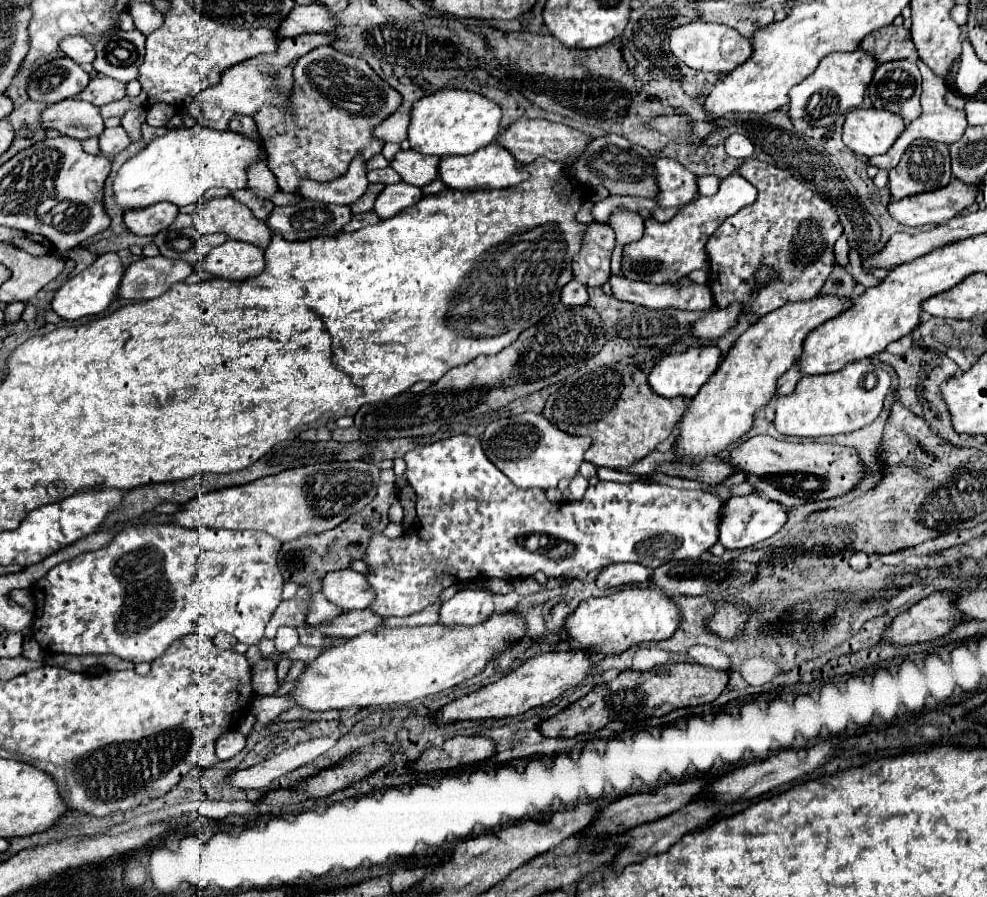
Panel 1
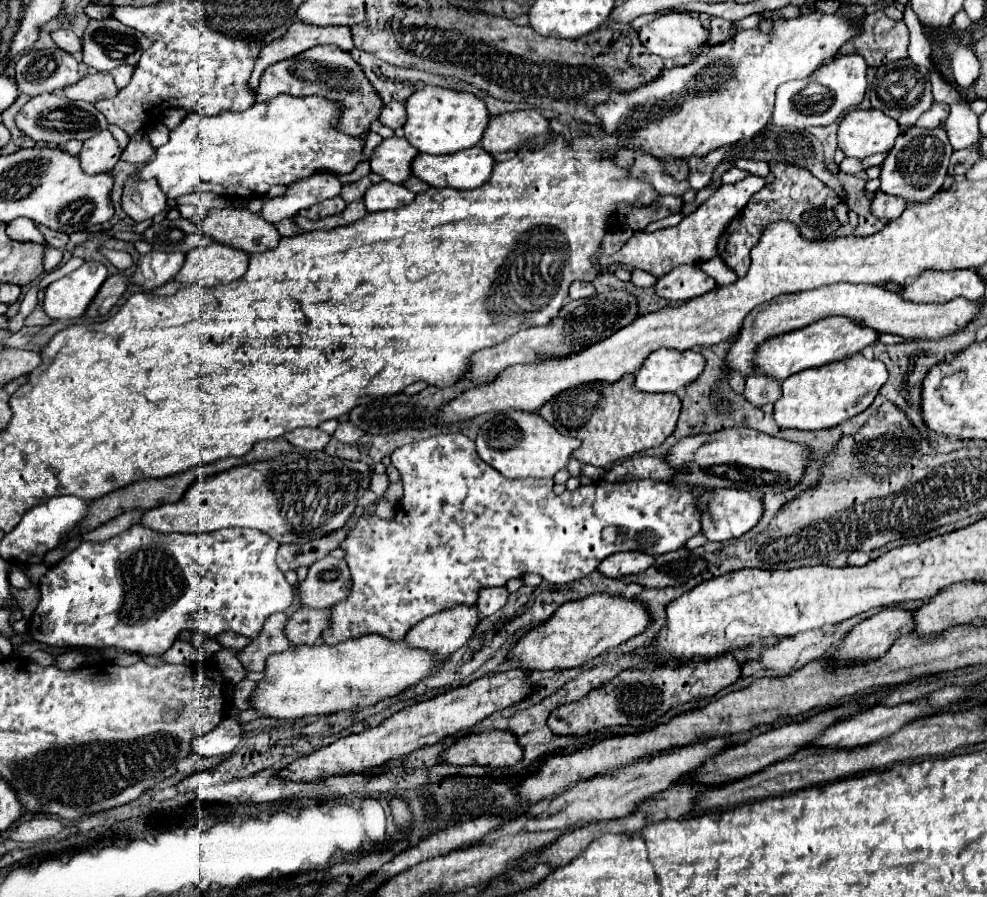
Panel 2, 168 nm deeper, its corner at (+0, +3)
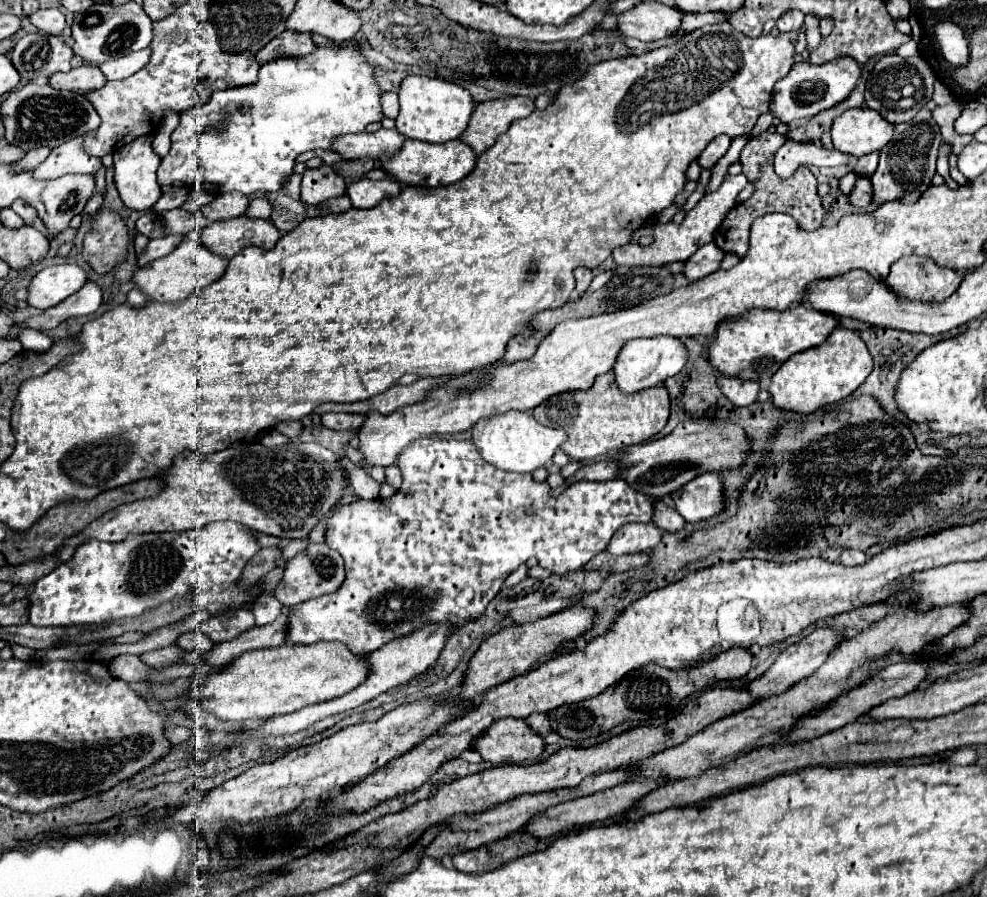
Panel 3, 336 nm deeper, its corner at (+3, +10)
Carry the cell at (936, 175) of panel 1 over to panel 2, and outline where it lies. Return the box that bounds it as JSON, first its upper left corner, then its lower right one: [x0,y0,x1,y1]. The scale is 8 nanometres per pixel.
[880,128,952,202]

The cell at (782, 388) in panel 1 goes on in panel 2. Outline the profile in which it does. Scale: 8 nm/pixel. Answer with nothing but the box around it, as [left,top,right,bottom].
[744,374,780,406]

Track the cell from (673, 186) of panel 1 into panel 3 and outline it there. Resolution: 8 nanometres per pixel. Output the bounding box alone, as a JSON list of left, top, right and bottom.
[699,135,731,169]

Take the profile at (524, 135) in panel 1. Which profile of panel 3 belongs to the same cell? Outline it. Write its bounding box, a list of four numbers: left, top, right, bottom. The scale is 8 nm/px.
[461,97,535,153]

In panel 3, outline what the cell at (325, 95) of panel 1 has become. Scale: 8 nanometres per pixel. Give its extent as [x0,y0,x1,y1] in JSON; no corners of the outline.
[257,33,317,65]

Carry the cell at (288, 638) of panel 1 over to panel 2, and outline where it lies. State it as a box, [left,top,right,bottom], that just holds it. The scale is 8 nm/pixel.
[238,612,290,672]

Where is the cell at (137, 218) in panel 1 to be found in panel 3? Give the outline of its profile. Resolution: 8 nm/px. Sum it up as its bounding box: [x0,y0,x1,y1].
[113,135,161,211]

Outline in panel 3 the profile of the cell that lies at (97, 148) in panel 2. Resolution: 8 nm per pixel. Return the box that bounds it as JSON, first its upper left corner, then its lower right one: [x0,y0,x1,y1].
[33,137,103,179]

